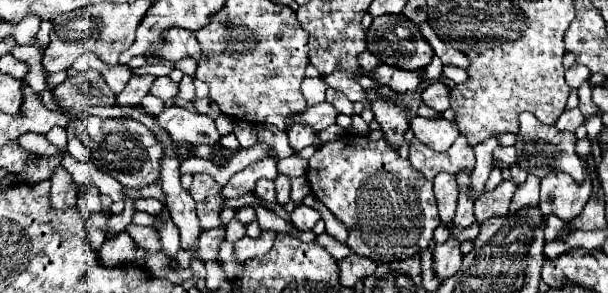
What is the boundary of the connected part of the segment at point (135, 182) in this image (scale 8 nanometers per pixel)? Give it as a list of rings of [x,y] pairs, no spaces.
[[[89,116],[85,120],[75,120],[79,140],[91,154],[91,162],[105,174],[113,176],[127,188],[145,188],[157,182],[159,158],[163,156],[161,144],[155,140],[153,132],[141,122],[131,118],[99,118]]]

